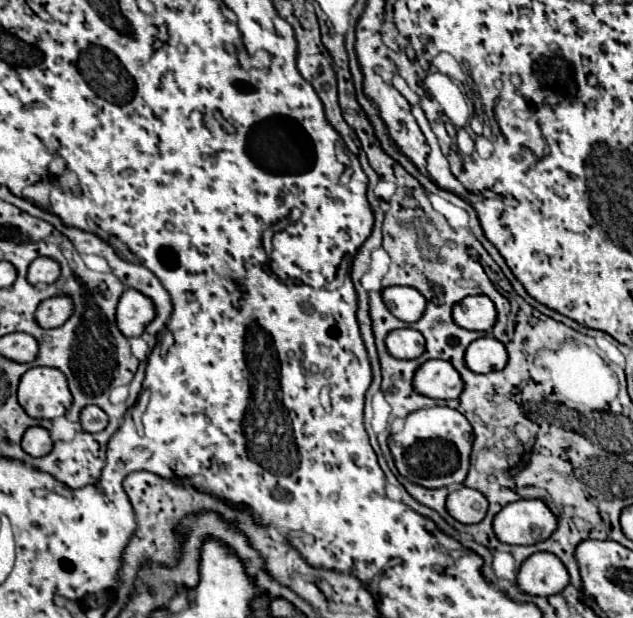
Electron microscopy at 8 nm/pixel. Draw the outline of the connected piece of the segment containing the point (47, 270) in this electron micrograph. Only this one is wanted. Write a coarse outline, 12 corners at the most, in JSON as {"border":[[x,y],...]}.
{"border":[[51,258],[29,264],[27,282],[53,284],[59,278],[59,264]]}

